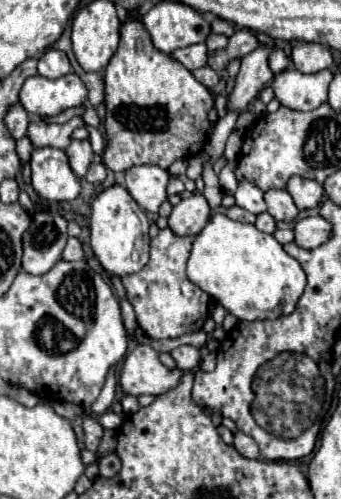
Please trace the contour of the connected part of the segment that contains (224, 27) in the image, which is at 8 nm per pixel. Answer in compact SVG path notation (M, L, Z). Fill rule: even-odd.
M220 17L212 19L212 21L210 21L210 27L212 27L214 33L222 33L222 35L226 35L226 37L230 37L230 35L234 33L232 25L230 25L226 19L220 19Z

